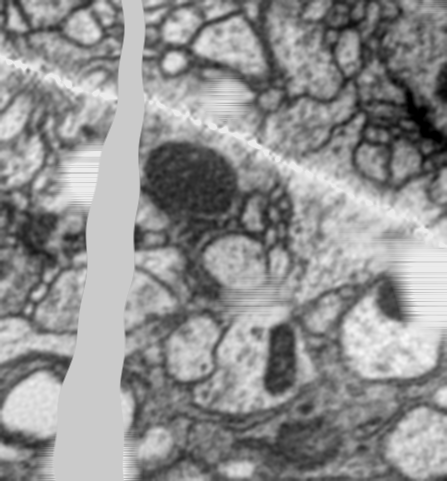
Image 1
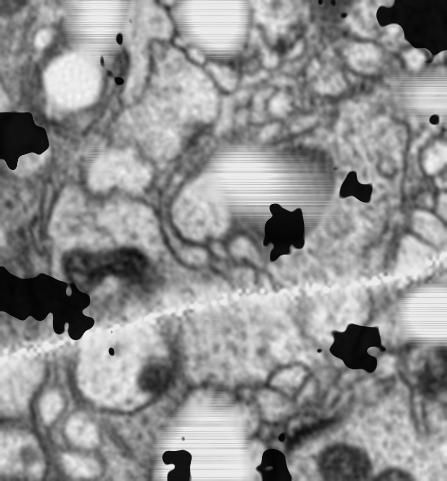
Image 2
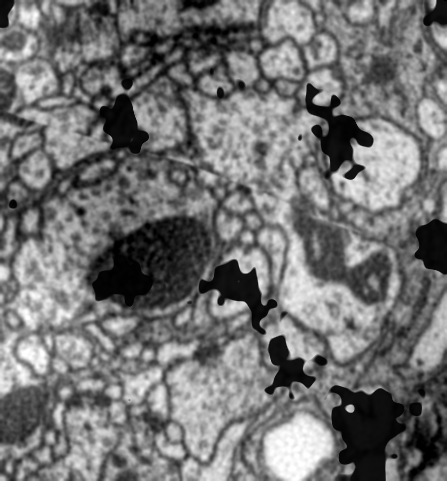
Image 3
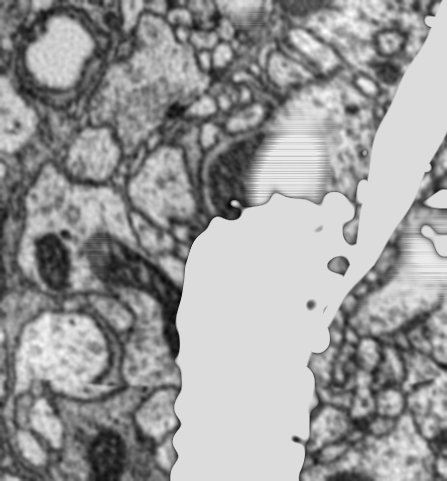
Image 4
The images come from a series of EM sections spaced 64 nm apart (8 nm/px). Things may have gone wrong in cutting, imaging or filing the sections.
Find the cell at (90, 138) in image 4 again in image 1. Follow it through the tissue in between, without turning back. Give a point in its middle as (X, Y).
(189, 347)

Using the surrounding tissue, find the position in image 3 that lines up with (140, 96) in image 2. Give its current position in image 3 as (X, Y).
(239, 410)

